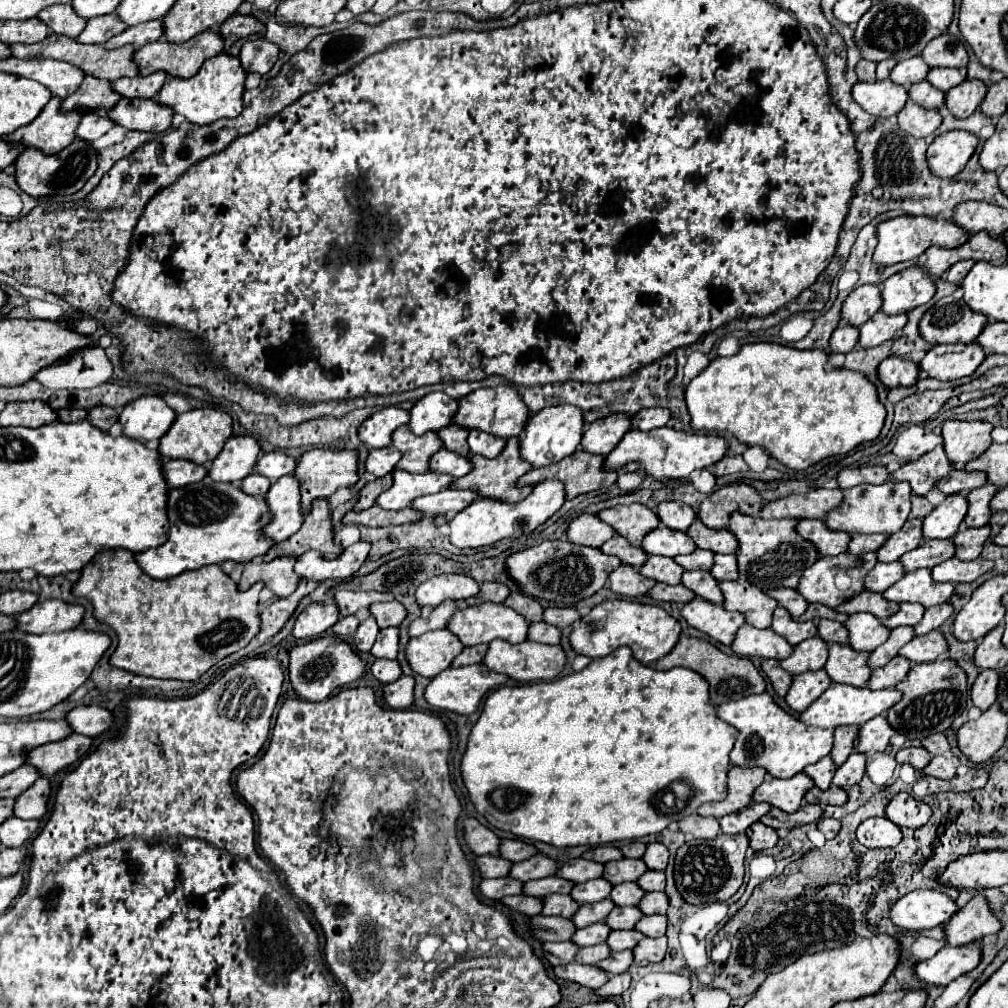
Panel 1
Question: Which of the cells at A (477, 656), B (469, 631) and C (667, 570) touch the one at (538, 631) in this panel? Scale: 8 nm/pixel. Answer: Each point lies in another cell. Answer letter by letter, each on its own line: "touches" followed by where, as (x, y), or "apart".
A: apart
B: touches (526, 631)
C: apart

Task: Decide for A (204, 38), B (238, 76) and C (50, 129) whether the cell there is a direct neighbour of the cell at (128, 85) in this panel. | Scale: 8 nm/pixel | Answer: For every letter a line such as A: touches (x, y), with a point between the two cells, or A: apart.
A: touches (154, 72)
B: touches (161, 88)
C: apart

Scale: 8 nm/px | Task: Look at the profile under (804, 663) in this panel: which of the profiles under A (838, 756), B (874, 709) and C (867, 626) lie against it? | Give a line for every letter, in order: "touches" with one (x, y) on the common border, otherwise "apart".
A: apart
B: apart
C: apart

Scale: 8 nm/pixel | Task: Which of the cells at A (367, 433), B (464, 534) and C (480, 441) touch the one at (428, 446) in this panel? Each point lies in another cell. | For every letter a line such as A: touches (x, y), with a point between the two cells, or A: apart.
A: touches (394, 431)
B: apart
C: apart

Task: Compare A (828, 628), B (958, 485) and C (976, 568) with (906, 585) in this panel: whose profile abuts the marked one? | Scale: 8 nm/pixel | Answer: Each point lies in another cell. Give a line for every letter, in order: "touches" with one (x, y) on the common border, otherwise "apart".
A: apart
B: apart
C: touches (940, 581)

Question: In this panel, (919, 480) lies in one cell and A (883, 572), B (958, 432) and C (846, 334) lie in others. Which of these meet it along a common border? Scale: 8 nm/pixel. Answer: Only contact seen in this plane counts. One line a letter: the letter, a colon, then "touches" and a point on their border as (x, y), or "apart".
A: apart
B: touches (947, 457)
C: apart

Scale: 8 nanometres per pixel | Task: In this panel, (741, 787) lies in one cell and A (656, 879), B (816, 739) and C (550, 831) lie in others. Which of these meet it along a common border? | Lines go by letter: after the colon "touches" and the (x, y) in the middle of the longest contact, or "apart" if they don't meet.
A: apart
B: touches (752, 767)
C: touches (723, 798)

